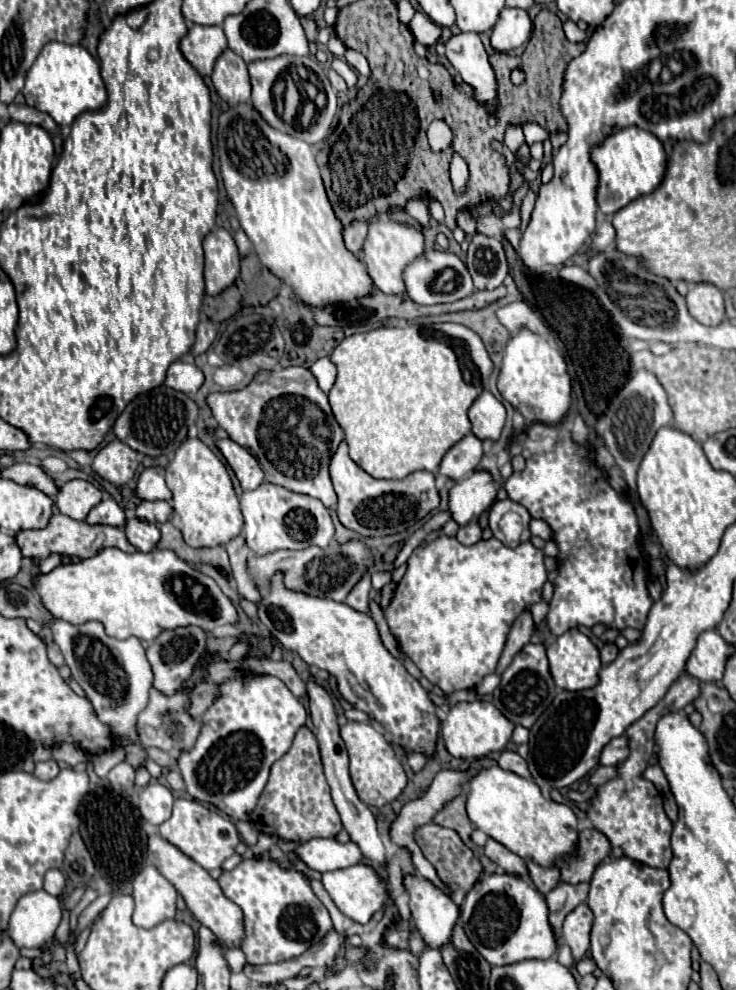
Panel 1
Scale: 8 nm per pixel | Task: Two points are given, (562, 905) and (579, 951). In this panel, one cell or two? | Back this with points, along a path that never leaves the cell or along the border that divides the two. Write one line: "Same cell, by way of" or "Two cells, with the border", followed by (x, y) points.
Two cells, with the border (560, 936), (565, 918), (579, 904), (586, 903)

